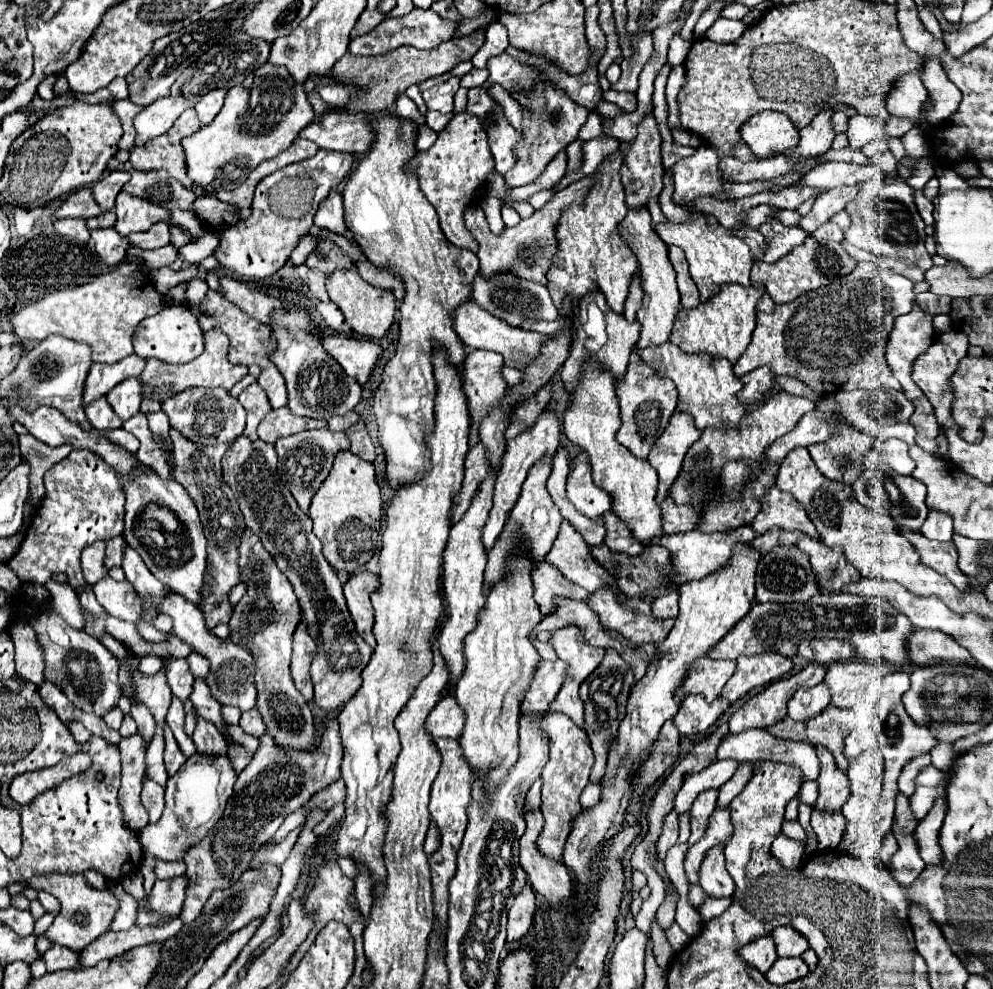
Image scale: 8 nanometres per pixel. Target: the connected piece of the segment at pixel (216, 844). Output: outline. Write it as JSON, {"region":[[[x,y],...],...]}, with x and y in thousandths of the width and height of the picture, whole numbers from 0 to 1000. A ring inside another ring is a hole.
{"region":[[[338,726],[330,732],[328,744],[318,758],[284,758],[270,742],[266,742],[262,750],[264,752],[254,770],[238,789],[238,803],[234,803],[230,809],[226,827],[218,833],[218,839],[213,839],[213,843],[209,843],[209,847],[205,847],[197,859],[191,859],[189,868],[185,868],[189,888],[187,910],[181,924],[185,934],[191,934],[203,922],[203,916],[216,900],[234,896],[252,878],[252,870],[260,857],[274,847],[290,823],[298,821],[320,799],[342,787],[346,756],[342,748],[342,732]]]}

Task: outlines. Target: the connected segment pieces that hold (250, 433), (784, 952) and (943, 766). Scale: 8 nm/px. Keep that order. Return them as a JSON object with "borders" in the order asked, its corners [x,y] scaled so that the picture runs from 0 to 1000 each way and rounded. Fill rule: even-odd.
{"borders":[[[[256,386],[252,388],[242,400],[240,400],[240,406],[248,413],[248,435],[246,435],[246,441],[258,445],[260,439],[258,439],[258,433],[262,429],[262,425],[266,423],[266,419],[270,419],[270,415],[274,415],[266,394]]],[[[785,936],[783,942],[777,942],[777,948],[781,950],[783,965],[792,969],[802,969],[816,959],[814,952],[808,948],[808,944],[798,940],[796,936]]],[[[945,750],[943,758],[939,758],[939,772],[951,781],[951,779],[957,779],[959,775],[959,752],[955,750]]]]}

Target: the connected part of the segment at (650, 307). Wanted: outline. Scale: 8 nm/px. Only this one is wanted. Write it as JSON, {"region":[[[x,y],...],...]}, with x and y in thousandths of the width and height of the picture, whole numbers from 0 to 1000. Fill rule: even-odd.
{"region":[[[636,210],[632,212],[628,224],[624,224],[624,239],[630,245],[630,249],[636,253],[645,267],[645,283],[649,293],[649,305],[642,313],[642,326],[645,326],[645,344],[642,350],[651,352],[655,348],[669,348],[675,342],[675,334],[679,330],[683,311],[685,311],[685,299],[681,291],[681,281],[677,267],[673,263],[673,249],[667,245],[667,241],[657,231],[657,220],[653,210]]]}

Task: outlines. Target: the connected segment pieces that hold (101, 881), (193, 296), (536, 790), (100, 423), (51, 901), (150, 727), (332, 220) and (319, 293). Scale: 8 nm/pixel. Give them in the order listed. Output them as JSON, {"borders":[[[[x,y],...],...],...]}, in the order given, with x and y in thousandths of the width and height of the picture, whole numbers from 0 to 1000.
{"borders":[[[[87,880],[85,886],[89,888],[89,894],[91,894],[91,896],[97,896],[97,898],[101,898],[101,900],[107,898],[107,894],[109,894],[109,888],[107,888],[105,884],[97,882],[97,880]]],[[[195,281],[189,285],[189,293],[187,293],[187,307],[197,307],[205,301],[205,297],[209,295],[209,287],[203,285],[201,281]]],[[[542,787],[536,795],[534,795],[534,799],[532,799],[532,811],[530,811],[530,819],[532,821],[536,821],[536,819],[544,819],[544,813],[546,813],[546,809],[544,809],[544,797],[546,797],[546,787]]],[[[103,402],[101,406],[93,406],[93,411],[87,413],[87,423],[97,435],[115,435],[123,431],[117,419],[113,419],[113,413],[109,411],[107,402]]],[[[38,902],[38,912],[46,918],[46,922],[50,922],[52,926],[56,926],[58,922],[60,922],[60,912],[52,906],[52,904],[48,904],[48,902]]],[[[135,712],[131,722],[139,732],[139,742],[145,746],[145,752],[149,754],[155,746],[155,740],[157,740],[157,728],[155,728],[153,720],[145,712]]],[[[334,192],[330,200],[322,206],[322,212],[316,220],[316,226],[324,233],[338,235],[338,237],[350,237],[350,229],[346,224],[346,208],[344,208],[344,198]]],[[[308,267],[300,269],[300,277],[302,277],[302,281],[312,289],[312,295],[314,295],[320,303],[324,303],[324,305],[330,305],[330,303],[332,303],[330,297],[328,297],[328,291],[326,291],[326,287],[328,287],[328,277],[318,275],[318,273],[310,271]]]]}

